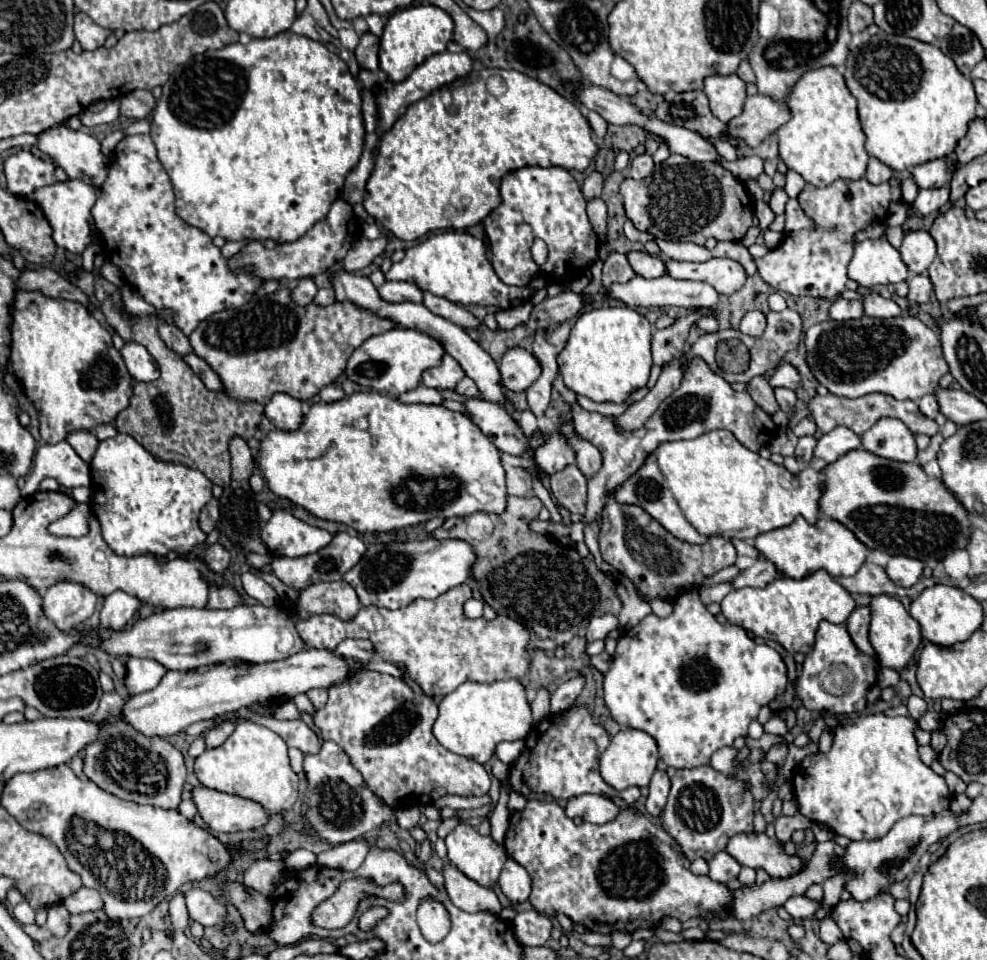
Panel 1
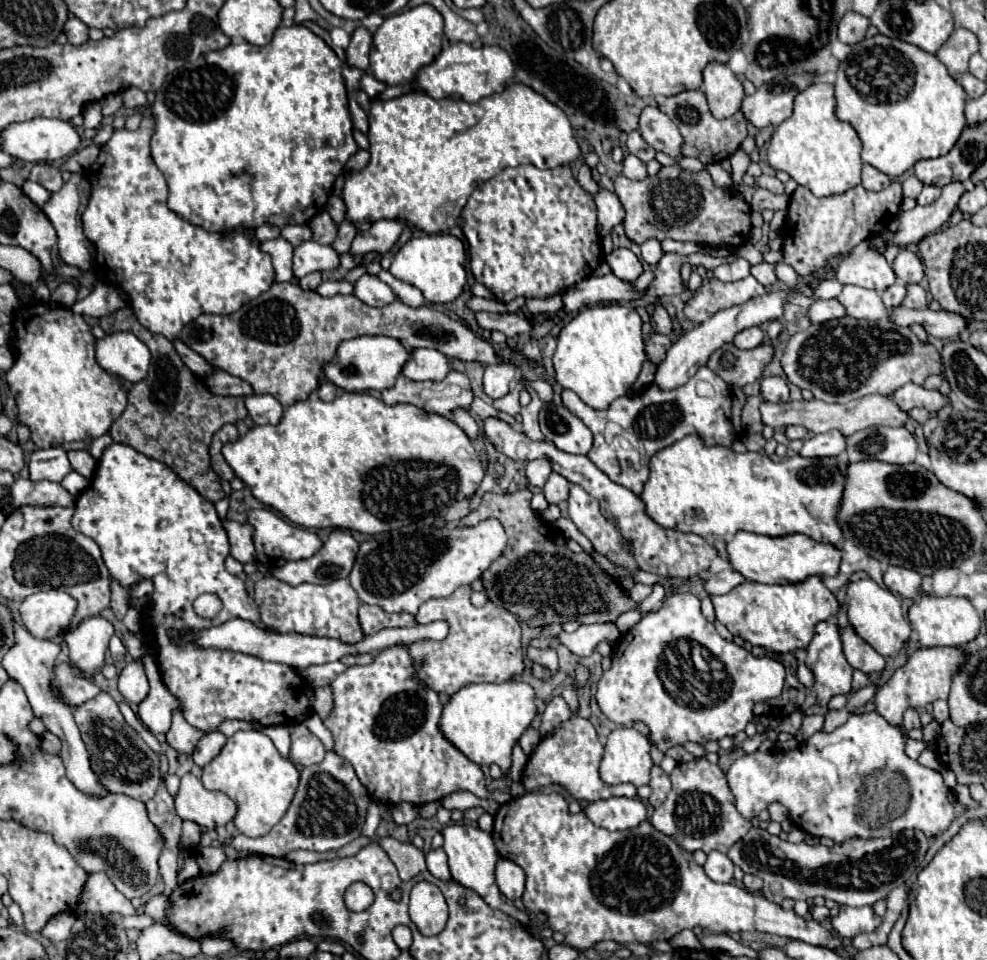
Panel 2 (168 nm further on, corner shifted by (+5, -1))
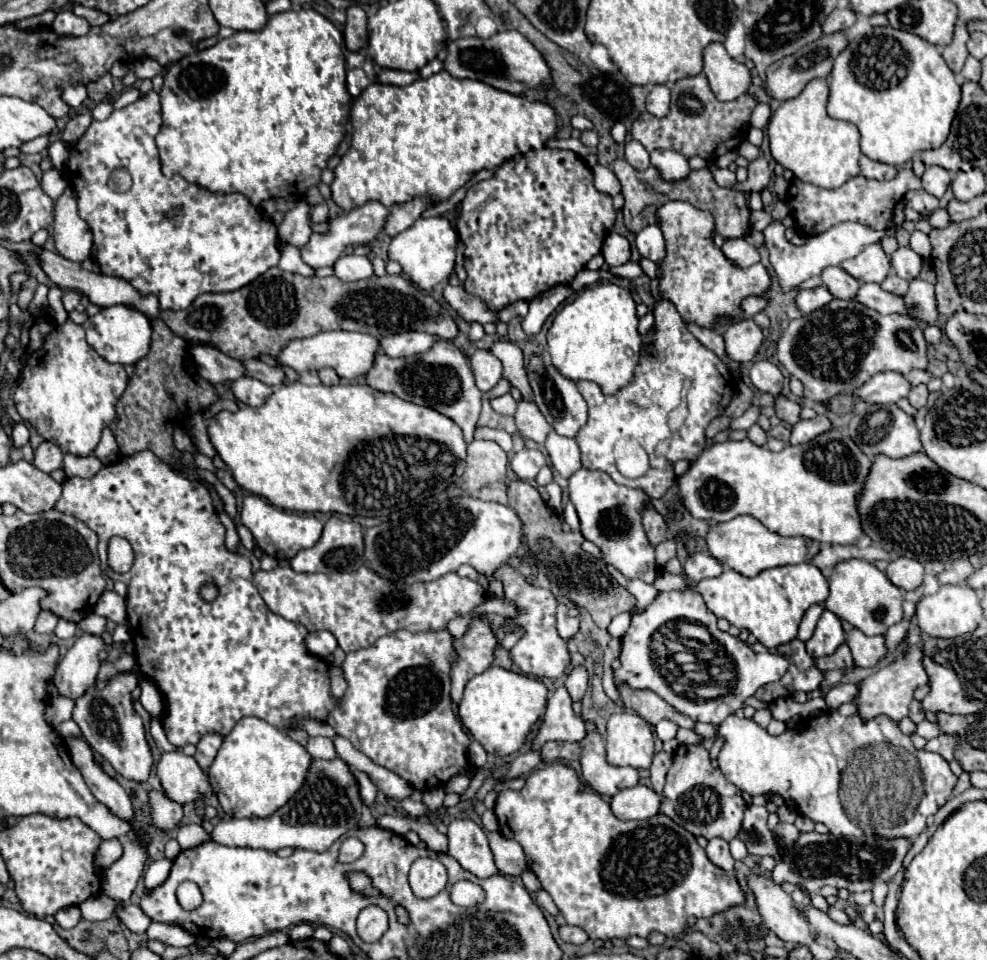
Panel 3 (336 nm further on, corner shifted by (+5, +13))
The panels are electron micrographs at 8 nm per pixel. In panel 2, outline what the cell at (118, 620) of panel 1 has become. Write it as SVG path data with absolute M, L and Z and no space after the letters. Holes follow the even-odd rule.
M104 616L86 618L76 630L64 634L64 642L70 648L70 662L80 670L82 678L92 680L94 674L100 672L112 634L114 626Z

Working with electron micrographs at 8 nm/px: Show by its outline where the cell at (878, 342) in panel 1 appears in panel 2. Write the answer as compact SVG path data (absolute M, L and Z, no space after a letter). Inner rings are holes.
M848 316L812 324L790 336L780 362L792 384L810 390L816 400L840 404L868 394L888 396L908 382L922 384L928 376L942 370L938 350L928 342L920 342L910 328L896 326L888 318L870 322Z

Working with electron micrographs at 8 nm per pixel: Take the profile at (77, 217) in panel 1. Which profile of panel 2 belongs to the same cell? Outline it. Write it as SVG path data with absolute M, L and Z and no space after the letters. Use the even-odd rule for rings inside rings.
M72 174L72 178L58 192L54 192L42 208L58 234L58 250L60 250L62 262L68 266L76 266L80 270L92 270L92 264L94 264L92 246L88 246L82 226L80 226L80 214L84 212L84 206L88 204L88 194L90 194L88 180L82 174Z

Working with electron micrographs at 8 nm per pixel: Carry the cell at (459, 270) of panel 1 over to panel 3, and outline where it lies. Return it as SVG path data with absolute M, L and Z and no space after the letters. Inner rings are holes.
M418 218L410 228L396 234L388 248L388 258L396 260L402 266L402 272L422 290L432 290L436 284L446 282L448 276L454 272L456 264L456 244L458 234L452 224L444 218Z

